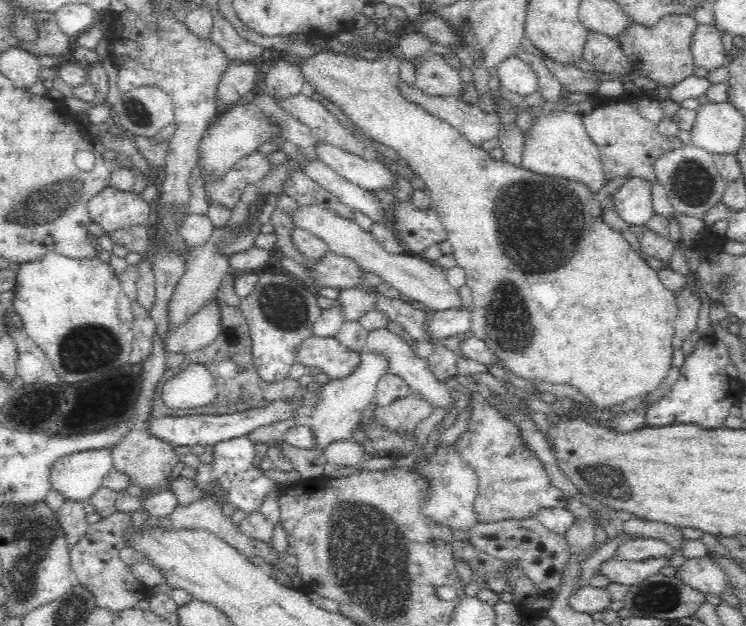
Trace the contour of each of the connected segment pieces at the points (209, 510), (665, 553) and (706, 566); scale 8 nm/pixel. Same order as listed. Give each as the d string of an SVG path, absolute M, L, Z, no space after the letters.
M197 499L185 506L178 503L170 517L173 528L212 530L222 540L236 546L242 554L250 557L261 556L270 564L275 562L272 549L266 541L246 536L232 524L230 517L224 516L220 505L210 499Z
M631 538L620 544L615 552L618 558L628 558L632 561L646 559L668 560L676 556L680 550L672 546L669 542L664 542L658 538Z
M704 556L685 559L680 566L676 567L673 577L703 594L716 595L726 590L722 569Z

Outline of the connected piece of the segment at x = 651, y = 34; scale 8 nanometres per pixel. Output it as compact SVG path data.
M666 15L651 27L628 23L625 30L615 37L618 46L630 61L631 70L636 70L640 76L650 78L656 84L675 85L694 74L695 62L693 61L692 42L699 23L690 15Z

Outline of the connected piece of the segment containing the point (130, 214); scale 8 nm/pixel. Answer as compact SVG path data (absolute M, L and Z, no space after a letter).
M105 188L87 202L91 222L100 224L105 233L148 220L150 203L132 190Z

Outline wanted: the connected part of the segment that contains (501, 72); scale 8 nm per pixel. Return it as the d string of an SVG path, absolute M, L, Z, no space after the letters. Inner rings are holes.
M517 56L506 57L497 68L497 76L504 88L528 96L538 90L538 75L532 67Z

